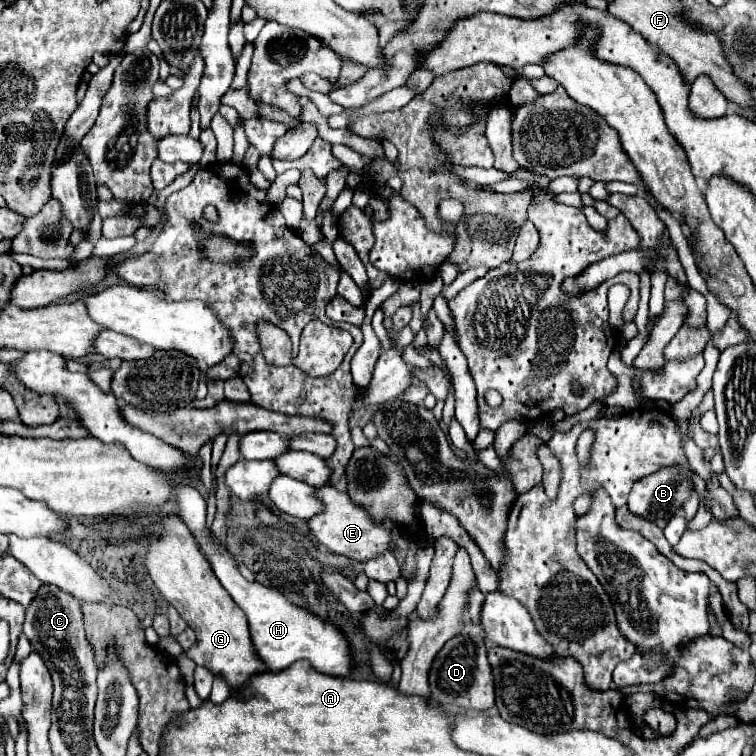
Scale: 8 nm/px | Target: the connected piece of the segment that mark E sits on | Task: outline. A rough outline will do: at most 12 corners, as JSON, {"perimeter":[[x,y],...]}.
{"perimeter":[[332,485],[308,527],[328,551],[356,561],[394,551],[390,531]]}

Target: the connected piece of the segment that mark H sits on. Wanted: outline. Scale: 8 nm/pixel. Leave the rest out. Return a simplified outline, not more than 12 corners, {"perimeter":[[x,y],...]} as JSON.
{"perimeter":[[174,485],[180,519],[246,613],[268,671],[306,659],[348,675],[348,641],[280,591],[246,581],[206,525],[206,499]]}

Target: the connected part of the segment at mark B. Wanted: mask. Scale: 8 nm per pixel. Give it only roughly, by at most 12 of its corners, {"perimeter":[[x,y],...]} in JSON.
{"perimeter":[[662,467],[634,483],[632,513],[660,529],[690,497],[694,471]]}

